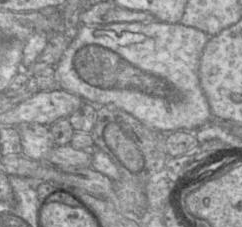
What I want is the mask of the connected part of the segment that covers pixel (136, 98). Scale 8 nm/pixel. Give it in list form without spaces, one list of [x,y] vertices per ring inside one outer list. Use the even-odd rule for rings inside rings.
[[[180,22],[81,24],[77,35],[55,66],[57,80],[61,89],[80,96],[84,101],[95,106],[115,106],[151,129],[163,133],[179,130],[194,132],[213,119],[199,79],[200,59],[208,40],[205,32]]]

